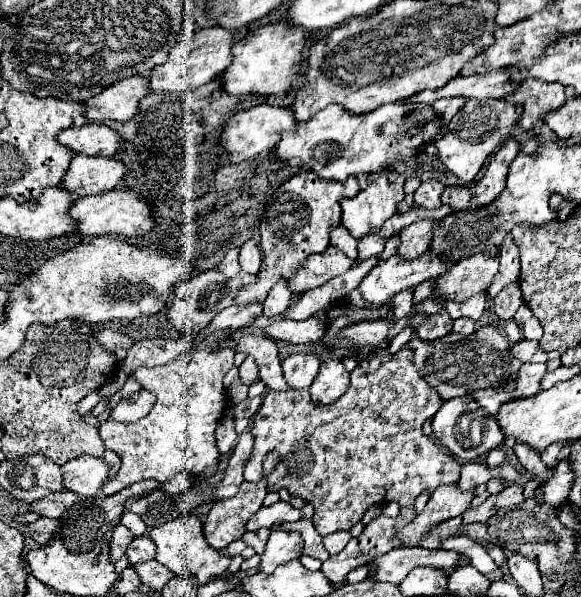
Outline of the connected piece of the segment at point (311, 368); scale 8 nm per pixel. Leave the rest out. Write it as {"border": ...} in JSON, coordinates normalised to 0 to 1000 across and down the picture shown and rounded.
{"border":[[[511,590],[487,603],[491,637],[501,650],[532,650],[546,633],[552,616],[552,603],[539,590]]]}

